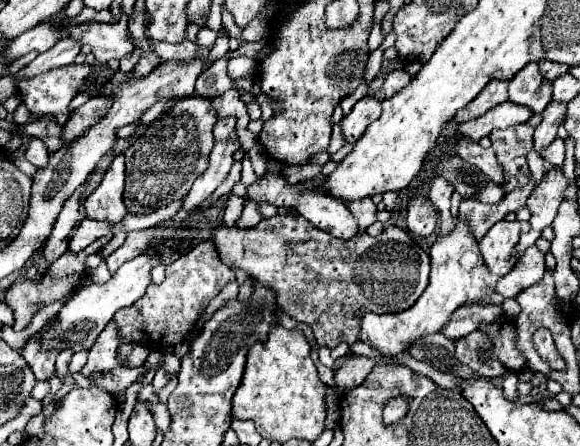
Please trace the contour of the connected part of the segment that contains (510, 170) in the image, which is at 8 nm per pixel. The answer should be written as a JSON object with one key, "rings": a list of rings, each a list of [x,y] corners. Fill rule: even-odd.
{"rings":[[[529,124],[511,126],[507,130],[493,130],[489,134],[493,144],[493,152],[497,156],[499,166],[503,168],[505,182],[501,188],[505,194],[515,188],[527,186],[531,172],[527,166],[527,154],[533,150],[533,128]]]}

